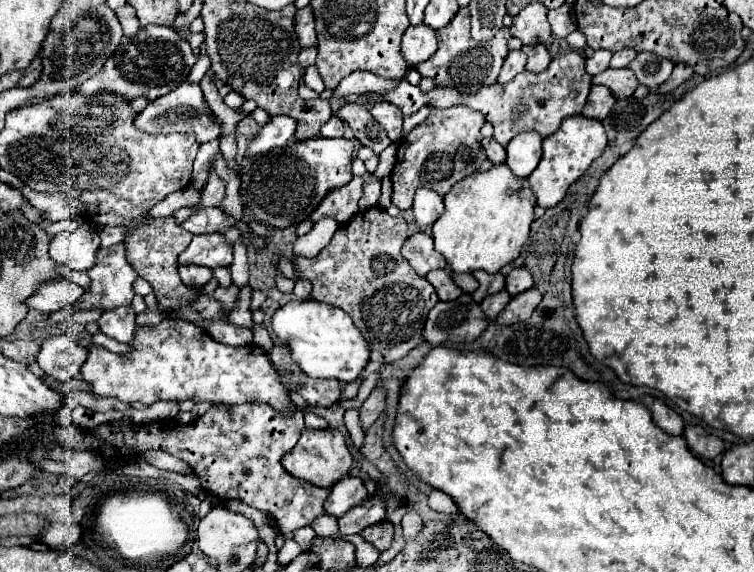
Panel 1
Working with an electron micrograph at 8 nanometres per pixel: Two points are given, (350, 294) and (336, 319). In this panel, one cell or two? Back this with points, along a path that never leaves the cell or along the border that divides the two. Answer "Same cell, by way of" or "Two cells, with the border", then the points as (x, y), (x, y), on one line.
Two cells, with the border (313, 299), (330, 306), (336, 306), (336, 308), (342, 309), (352, 318), (356, 328), (360, 330), (366, 342), (370, 345), (371, 360)

